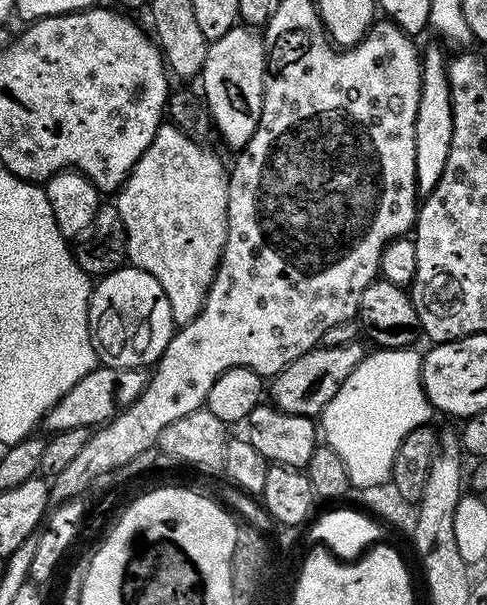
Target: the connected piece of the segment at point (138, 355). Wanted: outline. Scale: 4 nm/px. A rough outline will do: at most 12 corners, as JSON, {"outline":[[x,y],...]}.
{"outline":[[126,265],[89,297],[104,366],[149,369],[171,341],[167,293]]}

